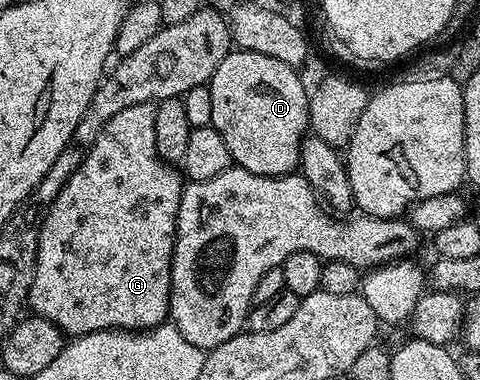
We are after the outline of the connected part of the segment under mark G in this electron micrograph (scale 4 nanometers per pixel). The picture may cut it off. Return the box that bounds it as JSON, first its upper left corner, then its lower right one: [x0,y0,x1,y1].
[29,102,185,337]

